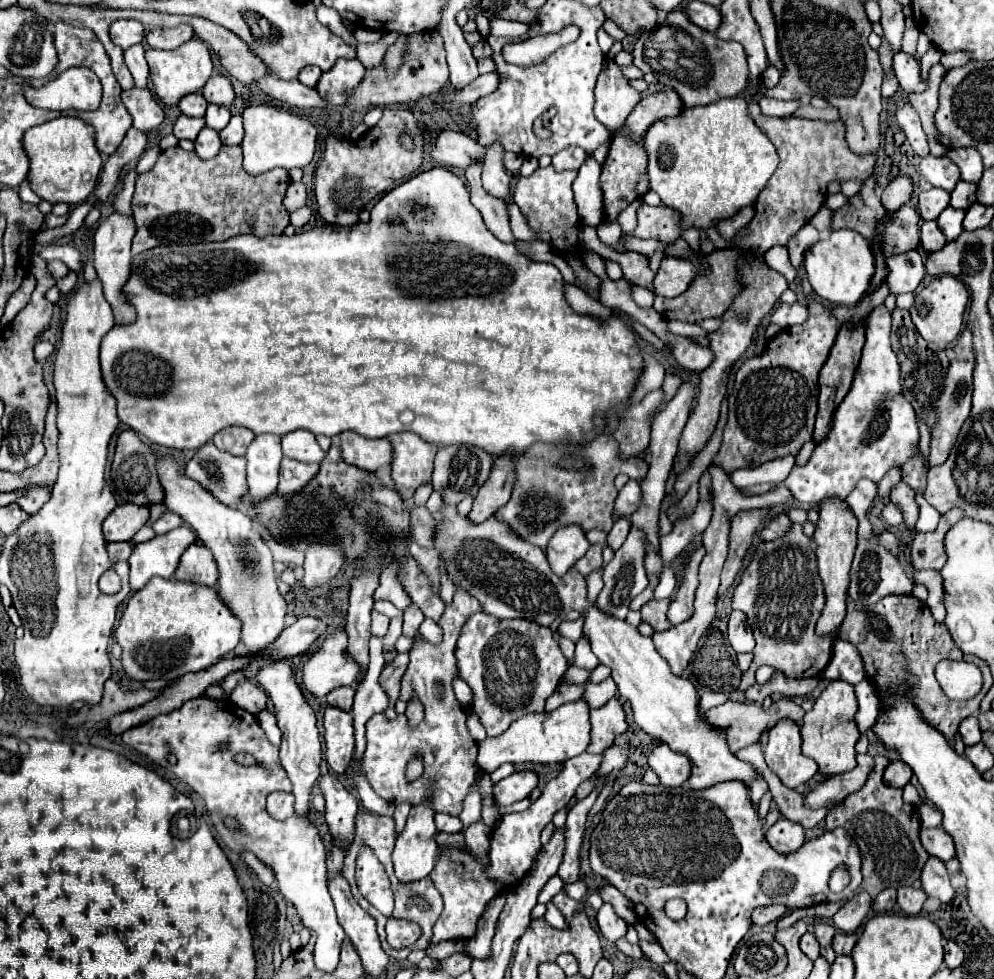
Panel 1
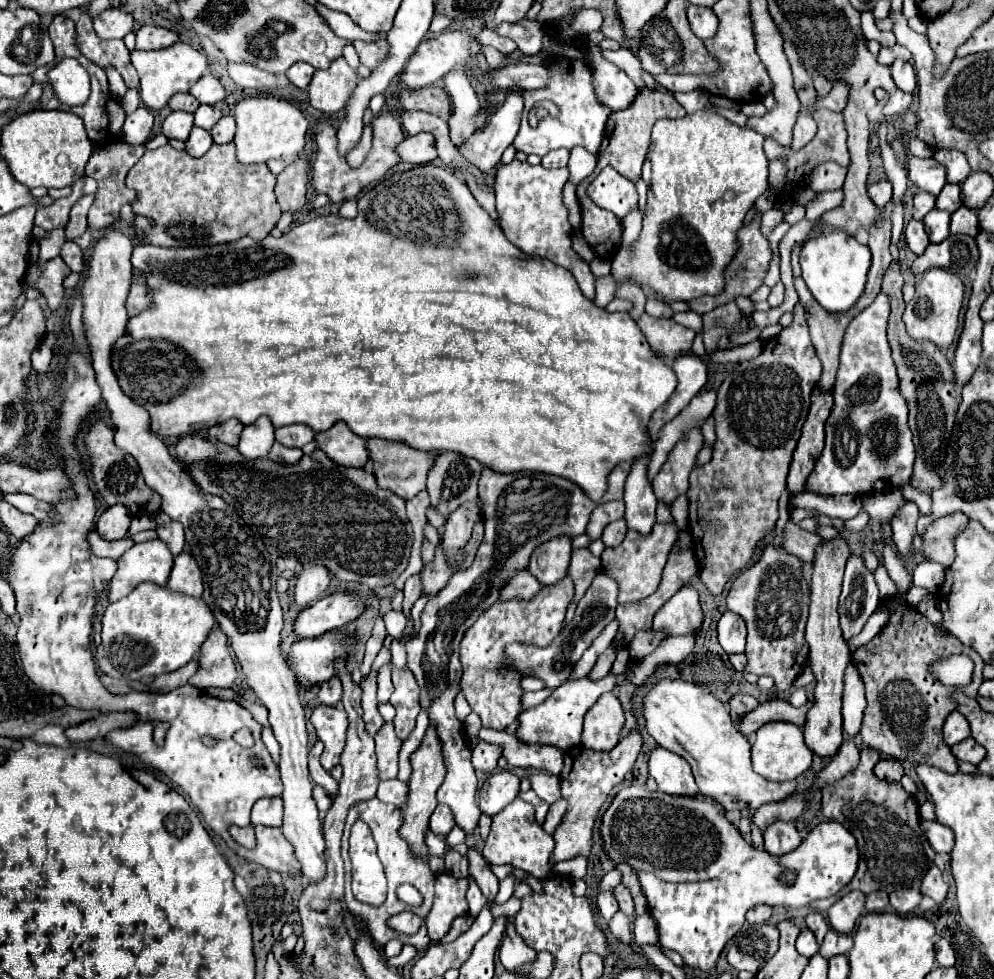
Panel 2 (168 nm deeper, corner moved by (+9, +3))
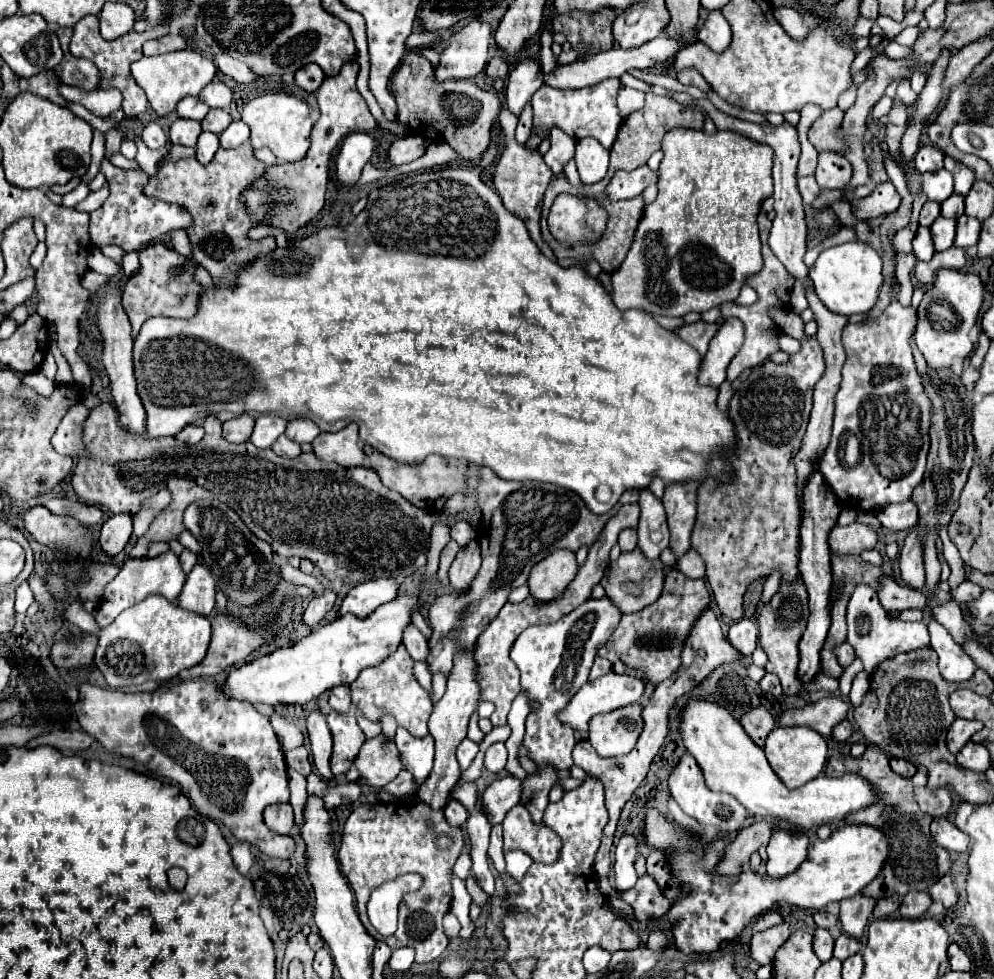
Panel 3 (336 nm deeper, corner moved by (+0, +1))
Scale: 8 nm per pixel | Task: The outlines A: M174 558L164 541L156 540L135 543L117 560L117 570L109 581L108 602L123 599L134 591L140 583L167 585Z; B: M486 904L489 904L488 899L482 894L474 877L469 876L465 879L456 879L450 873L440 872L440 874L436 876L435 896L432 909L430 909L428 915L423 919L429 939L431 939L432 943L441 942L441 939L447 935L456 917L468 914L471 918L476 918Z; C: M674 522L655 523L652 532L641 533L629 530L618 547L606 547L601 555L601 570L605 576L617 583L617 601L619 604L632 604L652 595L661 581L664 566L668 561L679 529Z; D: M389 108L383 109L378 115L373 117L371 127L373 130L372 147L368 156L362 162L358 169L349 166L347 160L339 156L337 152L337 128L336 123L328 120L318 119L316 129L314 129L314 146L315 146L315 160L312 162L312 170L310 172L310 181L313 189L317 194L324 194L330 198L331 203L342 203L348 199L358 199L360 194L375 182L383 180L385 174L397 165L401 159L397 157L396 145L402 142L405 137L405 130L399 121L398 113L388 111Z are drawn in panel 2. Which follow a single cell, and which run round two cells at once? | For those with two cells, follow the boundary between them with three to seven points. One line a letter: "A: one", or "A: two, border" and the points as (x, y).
A: one
B: two, border (467, 877), (467, 888), (465, 890), (468, 906), (467, 913)
C: one
D: one

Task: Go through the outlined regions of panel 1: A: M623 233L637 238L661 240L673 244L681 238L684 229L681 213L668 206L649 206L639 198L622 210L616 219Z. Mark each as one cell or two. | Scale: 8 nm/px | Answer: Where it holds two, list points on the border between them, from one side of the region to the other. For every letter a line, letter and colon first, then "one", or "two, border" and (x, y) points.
A: two, border (642, 202), (635, 212), (636, 225), (632, 234)

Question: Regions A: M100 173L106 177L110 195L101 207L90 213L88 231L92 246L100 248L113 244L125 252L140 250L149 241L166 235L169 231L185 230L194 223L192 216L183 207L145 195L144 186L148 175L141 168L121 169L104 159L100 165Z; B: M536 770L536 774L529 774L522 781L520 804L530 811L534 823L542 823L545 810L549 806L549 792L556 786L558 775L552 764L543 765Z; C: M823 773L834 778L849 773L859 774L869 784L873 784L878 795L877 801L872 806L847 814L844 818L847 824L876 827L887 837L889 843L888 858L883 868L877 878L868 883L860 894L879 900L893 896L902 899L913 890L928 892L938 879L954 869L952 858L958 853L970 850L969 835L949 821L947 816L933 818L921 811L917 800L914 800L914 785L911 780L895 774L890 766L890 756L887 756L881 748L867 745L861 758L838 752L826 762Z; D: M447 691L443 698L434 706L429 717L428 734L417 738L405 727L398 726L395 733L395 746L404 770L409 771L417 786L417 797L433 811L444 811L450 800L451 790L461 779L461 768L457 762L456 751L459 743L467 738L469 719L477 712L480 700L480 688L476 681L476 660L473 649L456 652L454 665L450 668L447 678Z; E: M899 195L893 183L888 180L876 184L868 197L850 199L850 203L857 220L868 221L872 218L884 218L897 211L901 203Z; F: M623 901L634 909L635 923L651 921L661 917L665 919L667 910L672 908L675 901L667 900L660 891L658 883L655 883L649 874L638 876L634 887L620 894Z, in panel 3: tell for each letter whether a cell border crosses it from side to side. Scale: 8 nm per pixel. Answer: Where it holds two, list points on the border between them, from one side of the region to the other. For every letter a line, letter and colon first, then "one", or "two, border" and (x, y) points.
A: one
B: one
C: two, border (934, 818), (929, 826), (930, 836), (954, 855)
D: two, border (428, 734), (433, 739), (433, 764), (426, 778), (417, 787)
E: one
F: one

